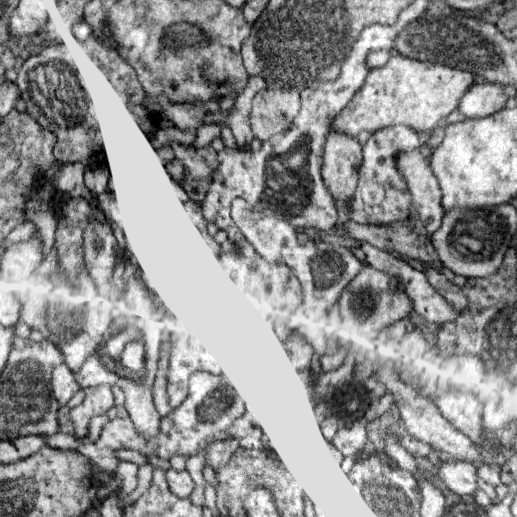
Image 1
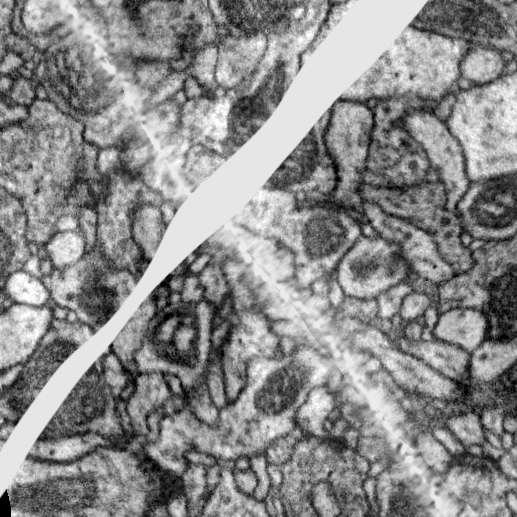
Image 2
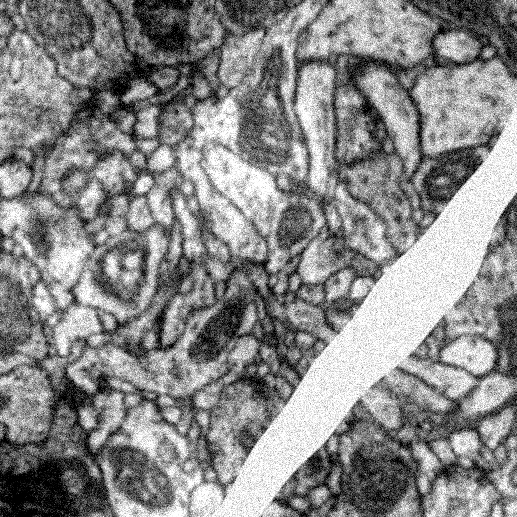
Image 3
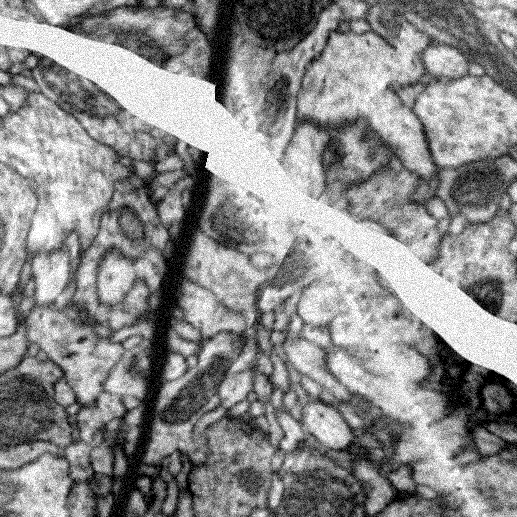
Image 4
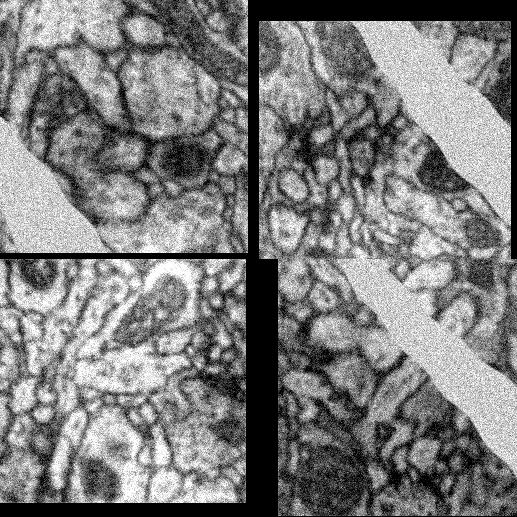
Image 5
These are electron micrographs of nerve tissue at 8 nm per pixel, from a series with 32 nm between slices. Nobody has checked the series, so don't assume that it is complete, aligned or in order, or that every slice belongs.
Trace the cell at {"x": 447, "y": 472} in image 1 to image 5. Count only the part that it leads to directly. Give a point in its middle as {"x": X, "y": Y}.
{"x": 425, "y": 453}

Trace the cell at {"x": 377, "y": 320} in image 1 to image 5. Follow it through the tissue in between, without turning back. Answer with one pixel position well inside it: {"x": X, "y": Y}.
{"x": 296, "y": 282}

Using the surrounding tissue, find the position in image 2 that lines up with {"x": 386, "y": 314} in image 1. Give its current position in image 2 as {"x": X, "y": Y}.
{"x": 388, "y": 279}

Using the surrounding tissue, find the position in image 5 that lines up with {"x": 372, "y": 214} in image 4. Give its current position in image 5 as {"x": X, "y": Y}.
{"x": 61, "y": 162}

